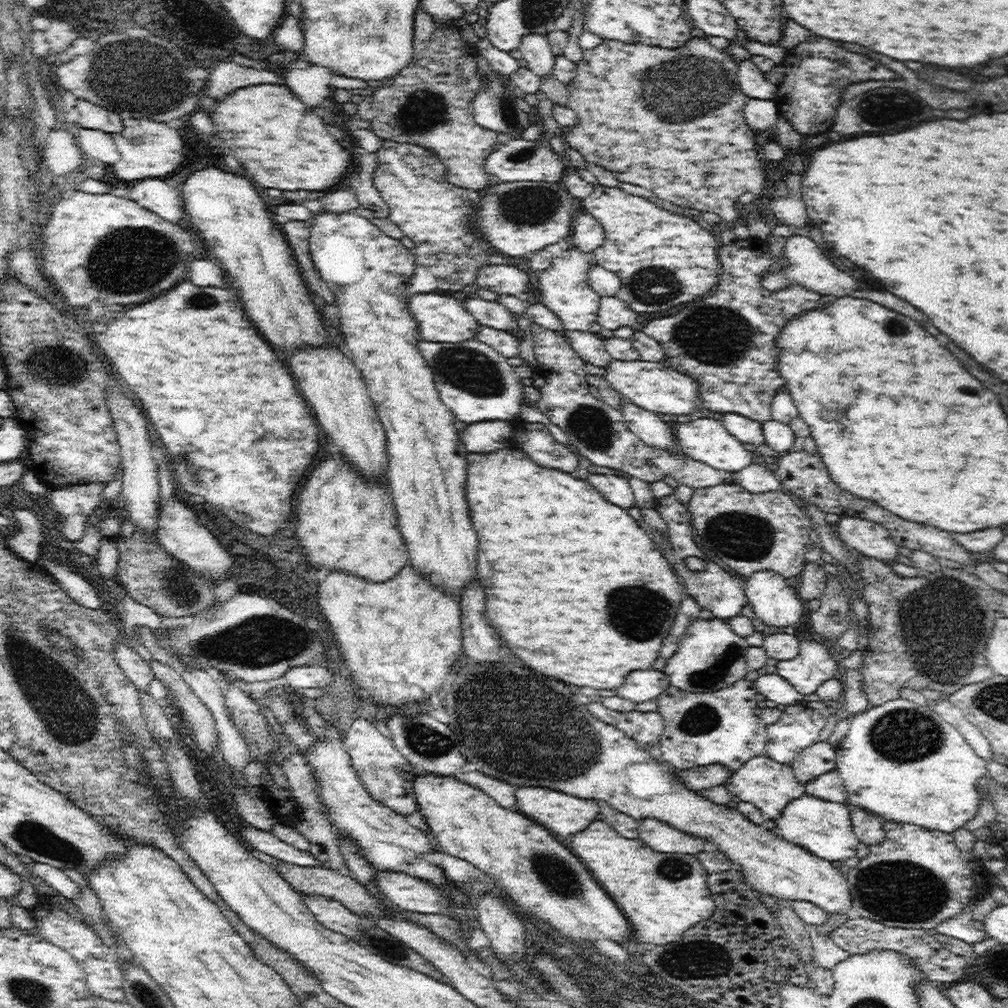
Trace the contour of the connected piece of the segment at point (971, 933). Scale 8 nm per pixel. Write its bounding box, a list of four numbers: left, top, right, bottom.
[932,902,990,945]

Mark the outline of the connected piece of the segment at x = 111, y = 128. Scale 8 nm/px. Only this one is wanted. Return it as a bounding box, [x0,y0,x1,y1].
[75,99,123,133]

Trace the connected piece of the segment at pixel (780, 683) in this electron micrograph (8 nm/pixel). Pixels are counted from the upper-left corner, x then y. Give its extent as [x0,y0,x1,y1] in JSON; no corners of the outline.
[754,673,803,706]

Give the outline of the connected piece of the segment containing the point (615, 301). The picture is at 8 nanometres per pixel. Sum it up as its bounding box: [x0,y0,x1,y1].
[597,297,638,330]

